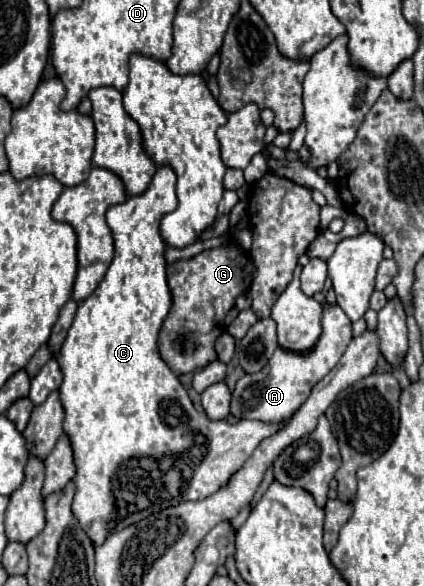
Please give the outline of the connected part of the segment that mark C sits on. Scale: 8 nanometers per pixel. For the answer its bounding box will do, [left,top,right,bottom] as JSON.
[56,167,286,547]

